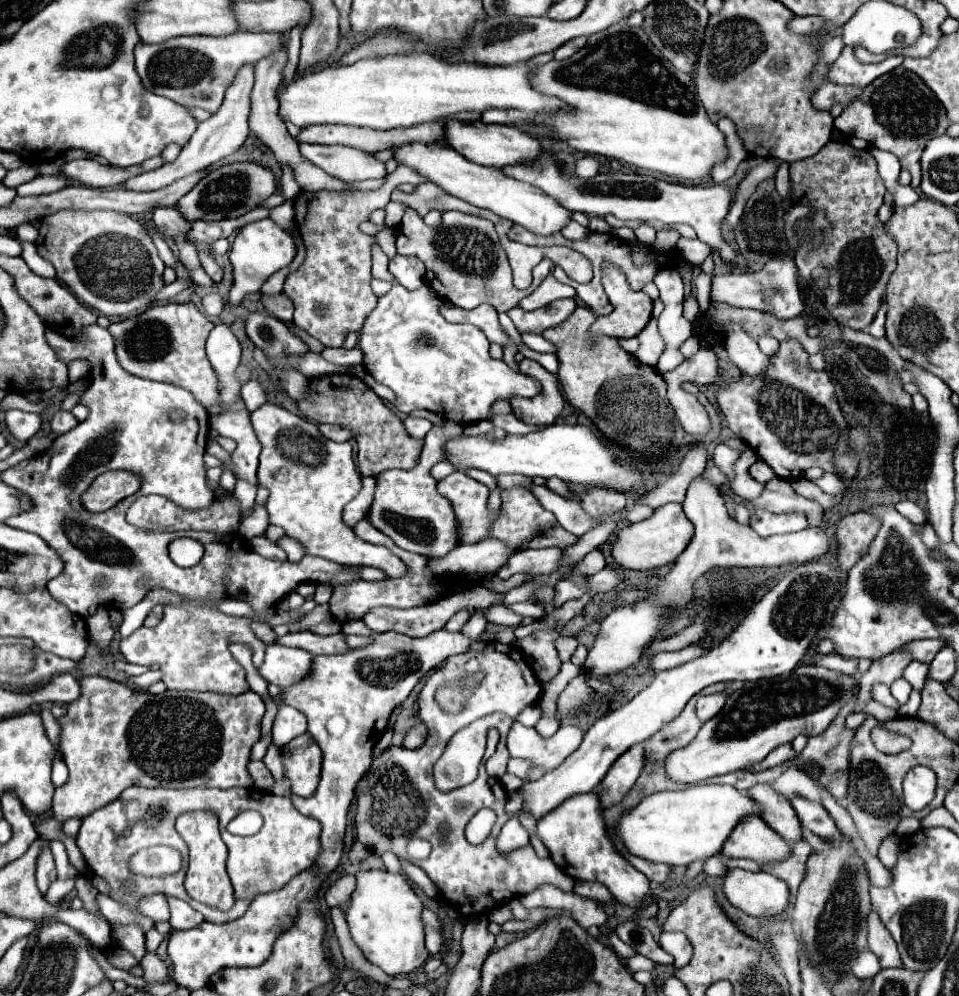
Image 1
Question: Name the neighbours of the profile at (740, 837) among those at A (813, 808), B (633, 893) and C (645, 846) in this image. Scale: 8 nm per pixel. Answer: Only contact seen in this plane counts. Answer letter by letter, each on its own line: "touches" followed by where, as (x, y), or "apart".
A: apart
B: apart
C: touches (735, 827)

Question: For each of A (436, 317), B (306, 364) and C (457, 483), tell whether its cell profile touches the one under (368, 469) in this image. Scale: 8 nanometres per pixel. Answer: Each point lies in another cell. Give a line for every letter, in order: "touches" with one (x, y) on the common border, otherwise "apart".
A: touches (395, 411)
B: touches (330, 374)
C: apart

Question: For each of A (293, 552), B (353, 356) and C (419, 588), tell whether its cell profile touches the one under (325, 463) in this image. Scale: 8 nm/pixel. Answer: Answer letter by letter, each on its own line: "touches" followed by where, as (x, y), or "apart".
A: touches (297, 541)
B: apart
C: touches (387, 548)

